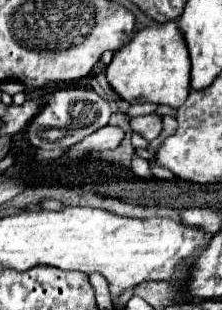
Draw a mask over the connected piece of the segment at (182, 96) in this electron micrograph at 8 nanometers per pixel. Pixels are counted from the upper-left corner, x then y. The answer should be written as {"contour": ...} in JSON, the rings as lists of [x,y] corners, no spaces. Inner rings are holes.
{"contour":[[[177,21],[155,23],[141,29],[135,37],[115,51],[113,61],[107,67],[107,81],[129,103],[157,103],[169,107],[181,107],[189,95],[189,53]]]}

